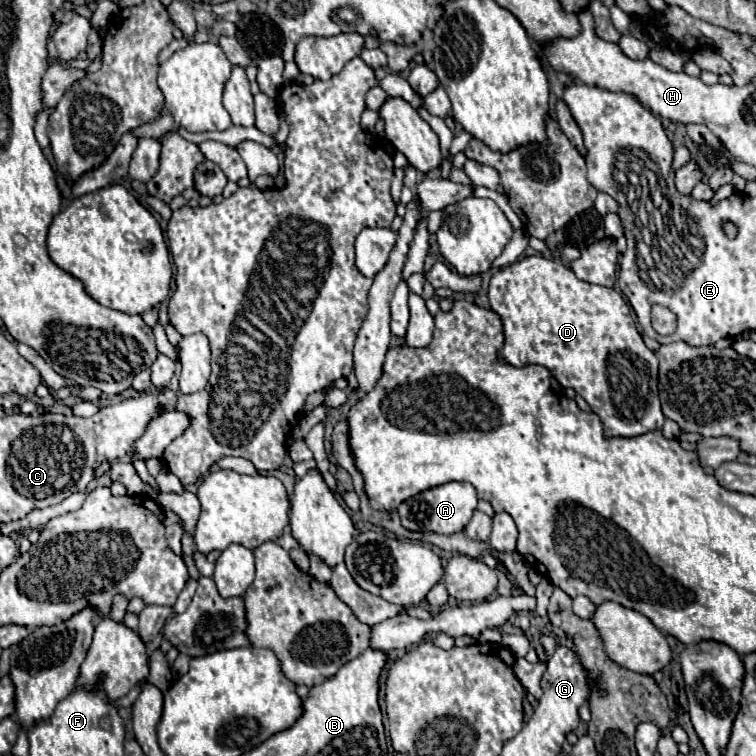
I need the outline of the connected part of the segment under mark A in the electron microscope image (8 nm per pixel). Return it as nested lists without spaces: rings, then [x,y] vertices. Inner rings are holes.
[[[448,482],[448,484],[436,486],[436,488],[424,490],[424,492],[416,494],[414,498],[402,502],[398,506],[398,516],[400,516],[402,526],[410,532],[424,532],[424,534],[436,532],[436,534],[450,536],[450,534],[464,530],[464,526],[470,522],[470,518],[476,510],[476,502],[478,502],[478,498],[476,498],[476,490],[472,484]]]

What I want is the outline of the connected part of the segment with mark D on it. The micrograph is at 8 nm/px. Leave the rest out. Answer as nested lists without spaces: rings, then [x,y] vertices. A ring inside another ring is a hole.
[[[526,256],[498,270],[490,278],[488,300],[490,308],[504,324],[506,342],[502,358],[512,366],[546,366],[564,388],[574,388],[576,394],[588,402],[592,412],[602,420],[606,438],[634,438],[662,428],[666,418],[662,414],[656,388],[658,358],[642,342],[632,320],[630,306],[614,288],[578,280],[570,268],[542,256]]]

